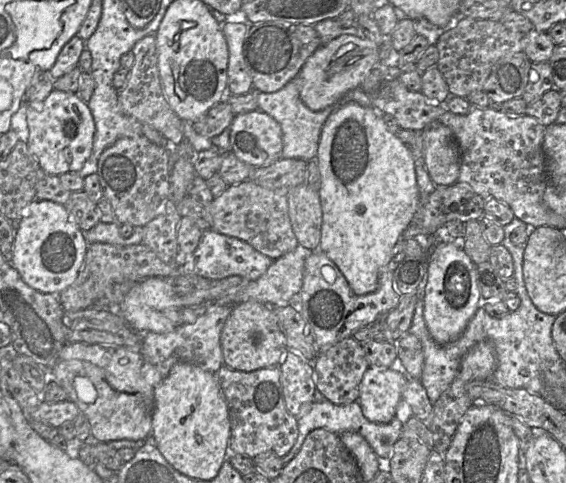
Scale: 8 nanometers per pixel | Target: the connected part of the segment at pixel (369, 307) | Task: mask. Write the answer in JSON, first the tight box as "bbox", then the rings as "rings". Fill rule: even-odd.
{"bbox":[290,248,401,354],"rings":[[[319,248],[311,250],[304,261],[303,280],[300,292],[290,301],[308,323],[314,338],[317,354],[341,341],[376,320],[381,314],[388,314],[400,302],[401,294],[394,286],[393,271],[398,264],[382,268],[375,291],[355,295],[338,267]]]}

